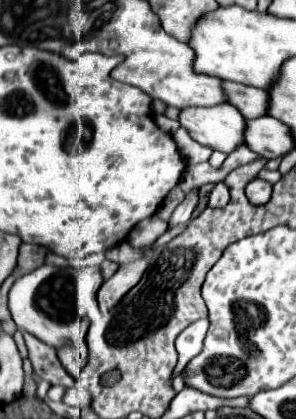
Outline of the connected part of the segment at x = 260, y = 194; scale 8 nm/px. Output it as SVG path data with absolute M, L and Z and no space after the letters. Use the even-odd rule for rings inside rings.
M253 179L245 187L245 195L253 205L263 205L271 199L271 183L267 183L263 179Z

